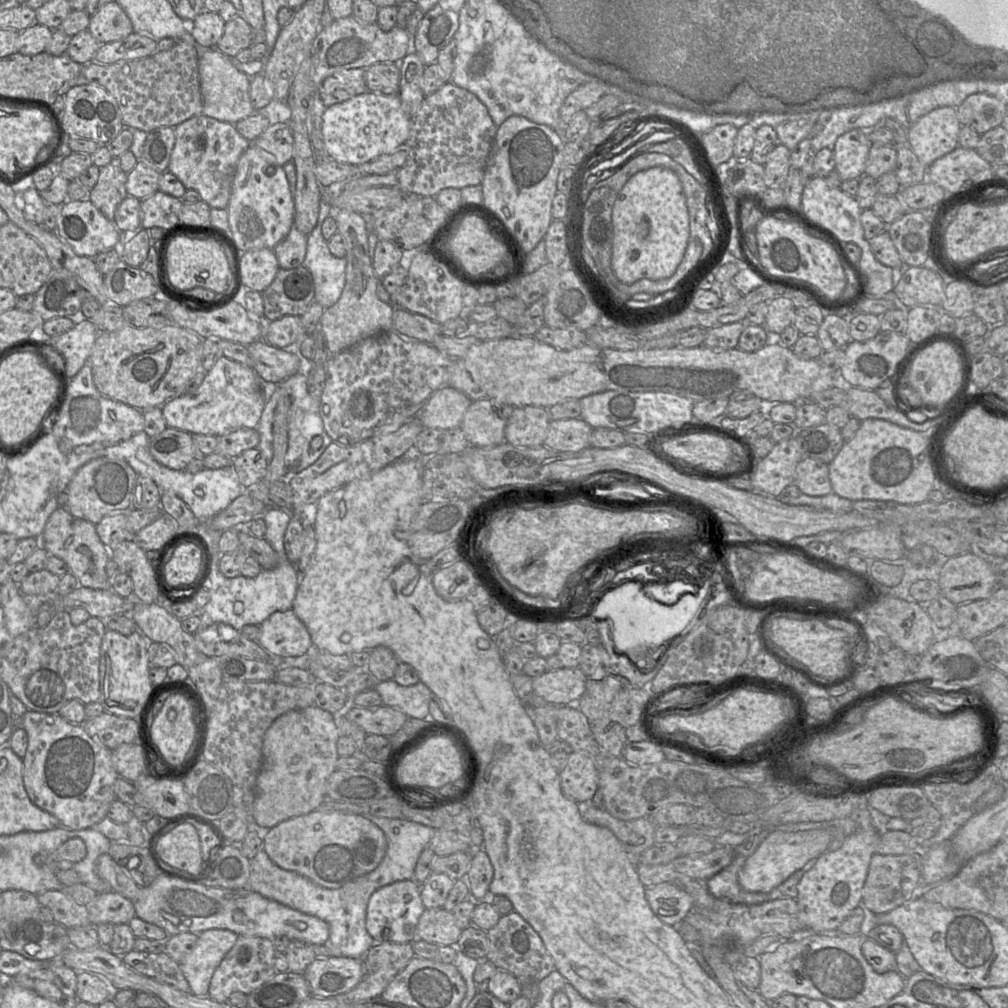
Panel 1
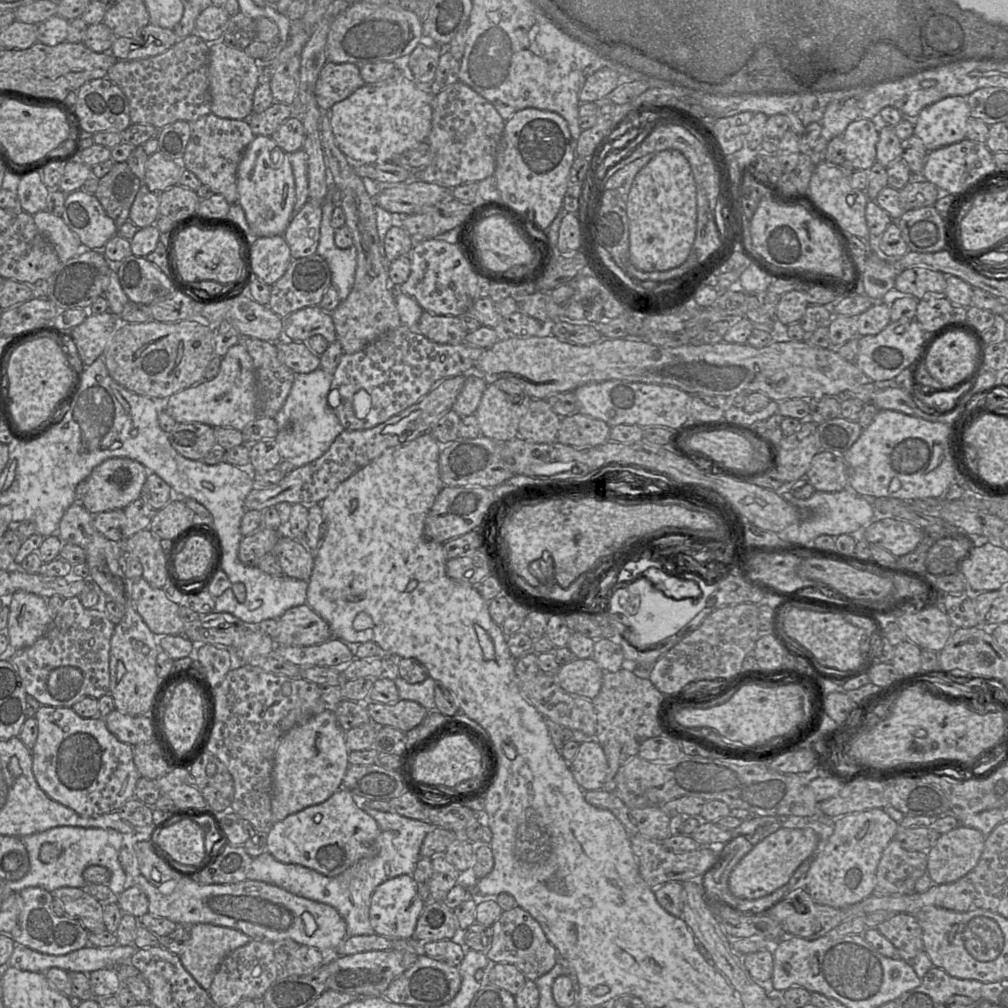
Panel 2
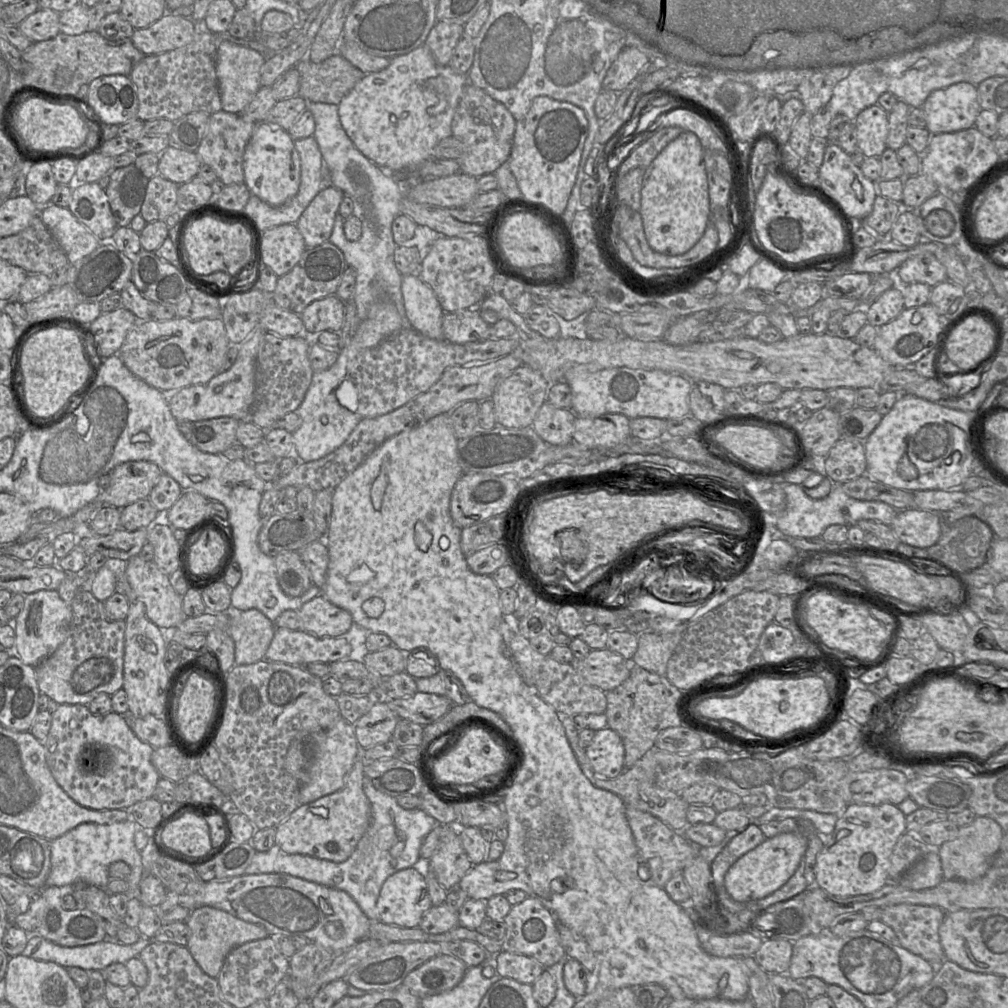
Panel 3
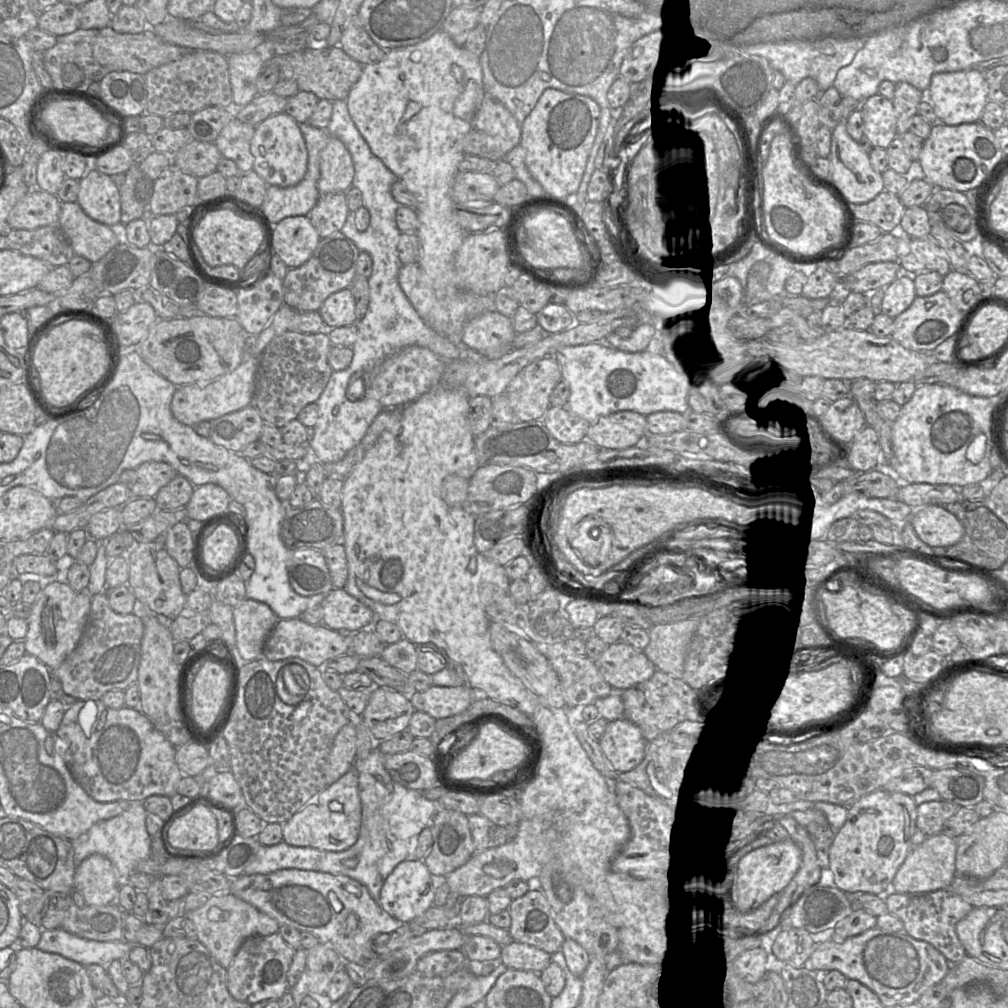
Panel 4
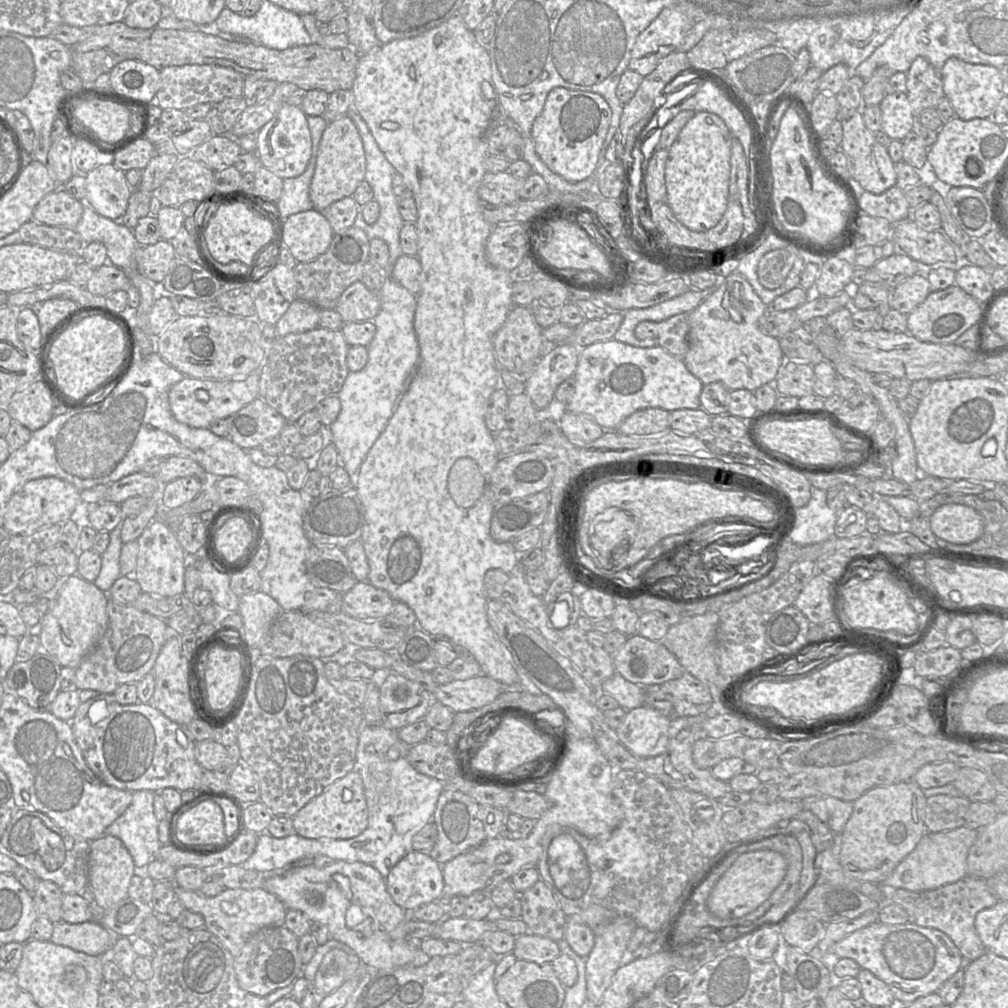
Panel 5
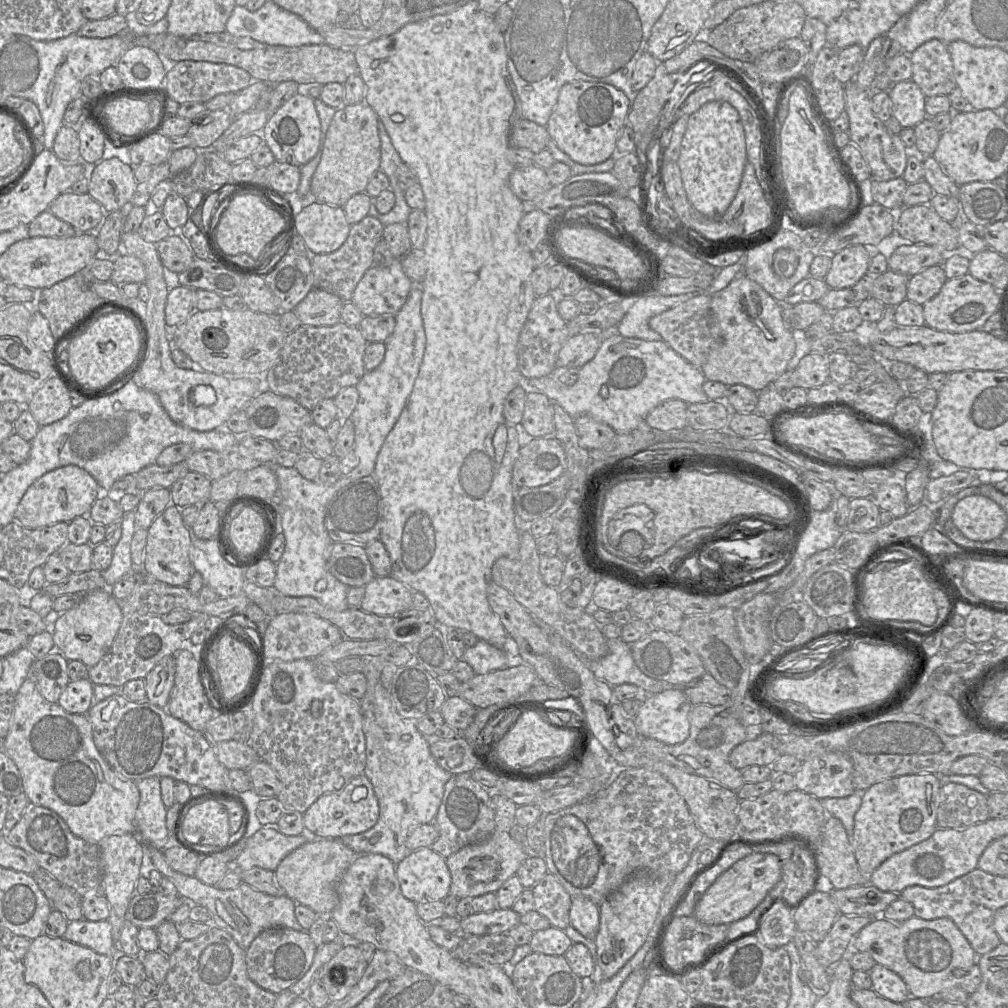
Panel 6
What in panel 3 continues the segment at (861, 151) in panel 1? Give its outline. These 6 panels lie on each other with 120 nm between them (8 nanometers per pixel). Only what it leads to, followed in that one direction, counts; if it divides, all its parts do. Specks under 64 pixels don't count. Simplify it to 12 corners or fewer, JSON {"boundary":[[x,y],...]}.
{"boundary":[[877,103],[853,121],[865,157],[886,149],[889,112]]}

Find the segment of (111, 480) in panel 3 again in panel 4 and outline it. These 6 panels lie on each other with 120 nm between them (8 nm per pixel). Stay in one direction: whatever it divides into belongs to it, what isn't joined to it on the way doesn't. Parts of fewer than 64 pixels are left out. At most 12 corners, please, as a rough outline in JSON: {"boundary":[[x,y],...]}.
{"boundary":[[145,462],[127,484],[132,497],[155,497],[177,470]]}

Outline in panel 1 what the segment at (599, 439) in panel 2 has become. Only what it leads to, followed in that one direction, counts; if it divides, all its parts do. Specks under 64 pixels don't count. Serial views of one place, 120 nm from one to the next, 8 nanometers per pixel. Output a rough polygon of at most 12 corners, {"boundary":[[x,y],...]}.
{"boundary":[[581,418],[552,420],[543,446],[577,452],[591,446]]}

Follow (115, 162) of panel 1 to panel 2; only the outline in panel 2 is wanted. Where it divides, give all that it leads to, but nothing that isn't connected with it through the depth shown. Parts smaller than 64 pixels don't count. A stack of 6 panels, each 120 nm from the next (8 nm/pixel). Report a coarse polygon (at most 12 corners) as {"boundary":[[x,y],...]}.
{"boundary":[[115,163],[94,195],[115,222],[129,220],[142,180]]}

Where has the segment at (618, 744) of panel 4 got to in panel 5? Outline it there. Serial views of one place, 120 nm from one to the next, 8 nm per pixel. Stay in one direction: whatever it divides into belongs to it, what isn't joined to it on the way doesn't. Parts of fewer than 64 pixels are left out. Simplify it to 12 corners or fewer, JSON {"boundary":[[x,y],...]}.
{"boundary":[[650,706],[630,711],[616,737],[632,754],[668,748],[671,720]]}

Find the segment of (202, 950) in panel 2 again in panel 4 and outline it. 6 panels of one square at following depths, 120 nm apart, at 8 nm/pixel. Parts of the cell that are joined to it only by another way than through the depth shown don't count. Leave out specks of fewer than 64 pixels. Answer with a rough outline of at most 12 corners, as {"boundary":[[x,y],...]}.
{"boundary":[[228,891],[185,913],[225,969],[274,918]]}

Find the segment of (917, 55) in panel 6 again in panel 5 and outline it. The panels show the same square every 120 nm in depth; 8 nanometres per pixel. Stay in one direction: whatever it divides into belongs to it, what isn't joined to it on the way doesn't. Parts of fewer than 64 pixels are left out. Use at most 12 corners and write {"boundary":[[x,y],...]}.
{"boundary":[[917,57],[906,95],[917,119],[945,97],[940,70]]}

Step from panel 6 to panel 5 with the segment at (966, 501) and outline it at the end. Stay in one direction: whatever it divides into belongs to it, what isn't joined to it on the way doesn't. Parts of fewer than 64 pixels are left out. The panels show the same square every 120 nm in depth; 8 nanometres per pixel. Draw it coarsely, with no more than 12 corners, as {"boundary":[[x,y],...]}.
{"boundary":[[962,504],[938,507],[935,538],[969,544],[984,532],[983,516]]}

